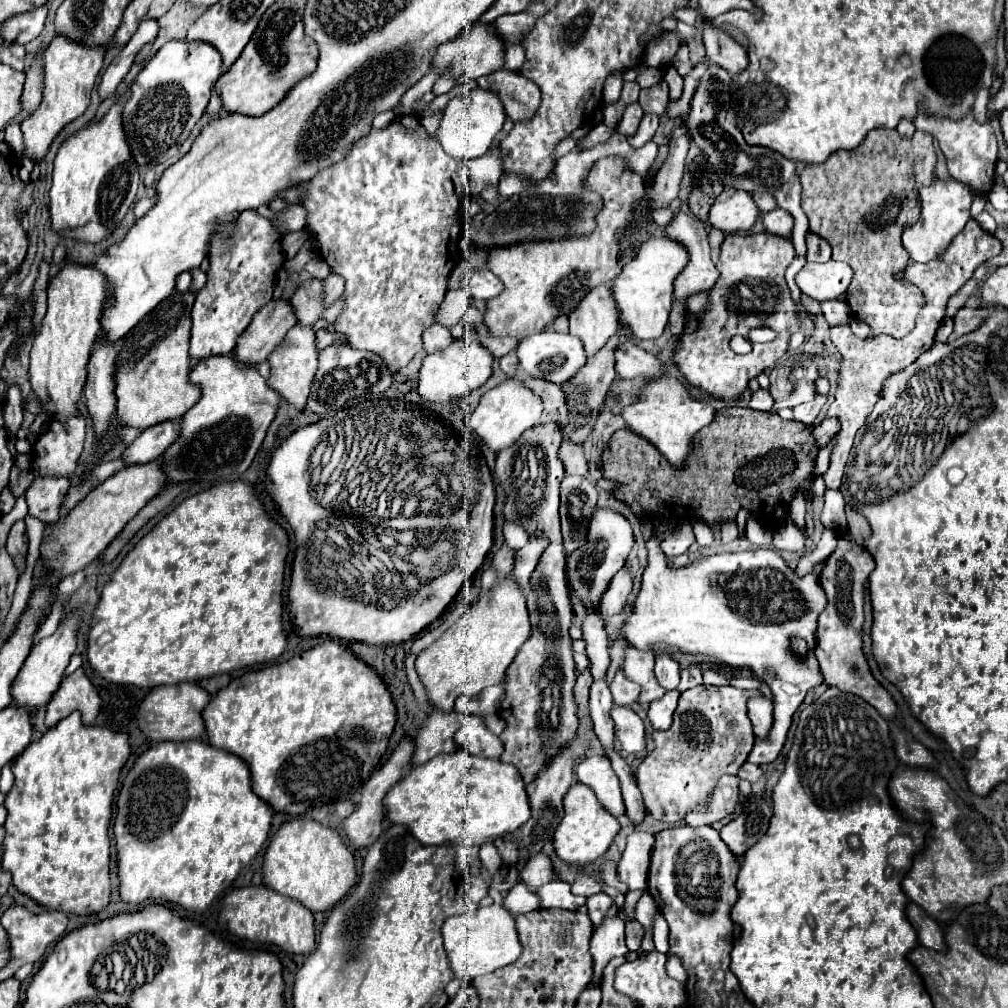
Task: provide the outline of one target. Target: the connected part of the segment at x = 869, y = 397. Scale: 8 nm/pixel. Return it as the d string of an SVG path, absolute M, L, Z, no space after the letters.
M969 219L967 225L963 227L963 231L953 237L953 241L947 247L947 251L941 253L935 261L909 263L907 269L903 269L903 273L897 273L899 279L905 279L905 281L913 283L925 295L925 307L923 307L923 311L917 317L915 329L907 337L896 339L889 335L879 335L863 341L863 339L859 339L859 337L855 337L851 333L849 325L837 325L837 327L829 329L831 341L837 347L837 351L843 355L843 361L841 361L841 367L839 367L835 401L827 409L827 417L835 417L839 421L839 425L841 425L841 429L837 433L837 443L831 449L829 469L823 475L828 488L840 488L845 463L847 463L849 451L853 447L853 437L855 437L857 429L865 423L865 419L871 413L873 405L877 403L881 387L883 387L883 381L891 373L897 373L899 369L911 365L921 353L931 349L933 339L935 339L935 331L939 329L939 325L945 319L945 305L947 305L949 297L955 295L965 285L965 281L969 281L973 277L975 269L981 263L985 263L987 259L991 259L991 257L995 257L999 253L1001 253L999 239L995 239L991 233L983 231L975 219Z

